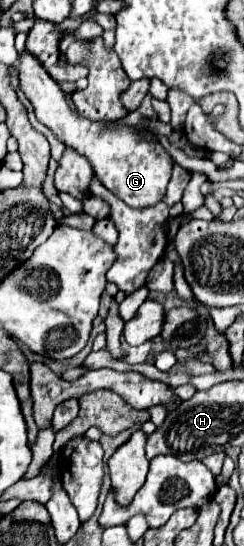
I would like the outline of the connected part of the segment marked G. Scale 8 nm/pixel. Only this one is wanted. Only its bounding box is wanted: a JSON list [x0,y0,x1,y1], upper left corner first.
[18,51,174,209]

